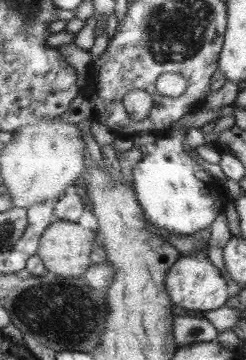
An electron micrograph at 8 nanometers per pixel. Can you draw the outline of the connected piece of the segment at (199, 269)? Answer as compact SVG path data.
M205 251L180 255L171 267L168 267L164 281L163 286L171 303L185 310L211 311L228 301L226 281L220 271L207 259Z

